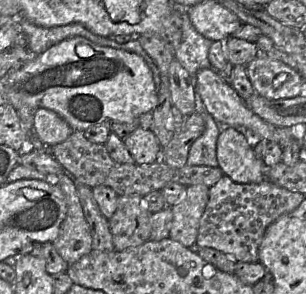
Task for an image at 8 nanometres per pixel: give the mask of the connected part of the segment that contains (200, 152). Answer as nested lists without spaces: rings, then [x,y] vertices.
[[[197,94],[196,110],[204,118],[205,129],[191,145],[186,165],[206,165],[218,167],[216,145],[222,127],[216,122],[213,116],[207,112],[202,99]]]

